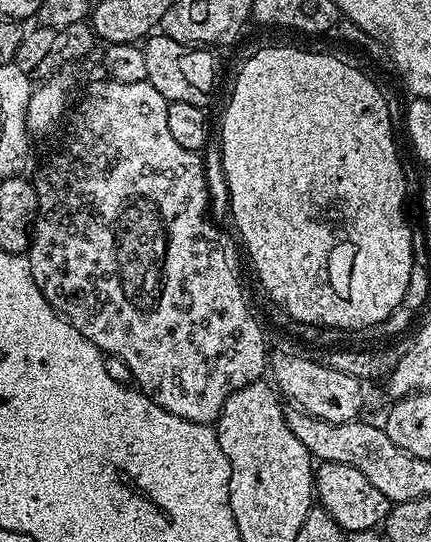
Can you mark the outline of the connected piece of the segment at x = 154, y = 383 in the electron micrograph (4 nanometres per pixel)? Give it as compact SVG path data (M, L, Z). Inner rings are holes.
M103 79L104 81L96 81L88 89L88 94L81 99L76 105L76 110L71 110L72 122L68 125L68 134L64 137L64 149L60 149L34 176L34 184L36 186L36 194L38 195L38 207L36 208L36 223L32 227L32 239L30 248L26 254L30 263L30 271L34 275L34 283L38 283L38 291L42 291L42 295L52 304L58 312L64 316L78 331L82 331L82 335L86 335L86 339L90 339L90 343L94 343L100 348L100 352L109 356L122 359L126 363L126 367L130 367L132 372L131 380L138 386L140 392L145 393L154 403L158 403L158 407L162 407L166 411L170 411L170 415L178 415L178 419L186 419L194 423L202 423L203 425L212 425L216 418L220 416L222 407L226 403L226 399L234 391L238 391L242 387L246 387L251 381L259 381L265 376L266 366L269 364L270 356L264 350L264 333L260 330L260 325L256 322L256 317L252 314L252 309L248 306L248 301L244 298L244 289L240 286L240 281L236 278L236 273L232 270L232 265L228 262L228 253L224 250L224 245L220 242L220 233L214 226L208 222L208 181L204 178L204 165L200 162L201 154L194 149L186 147L178 147L178 142L174 140L174 135L170 135L170 123L166 120L166 111L168 110L168 100L161 95L160 92L151 85L148 80L142 83L118 83L111 79Z

